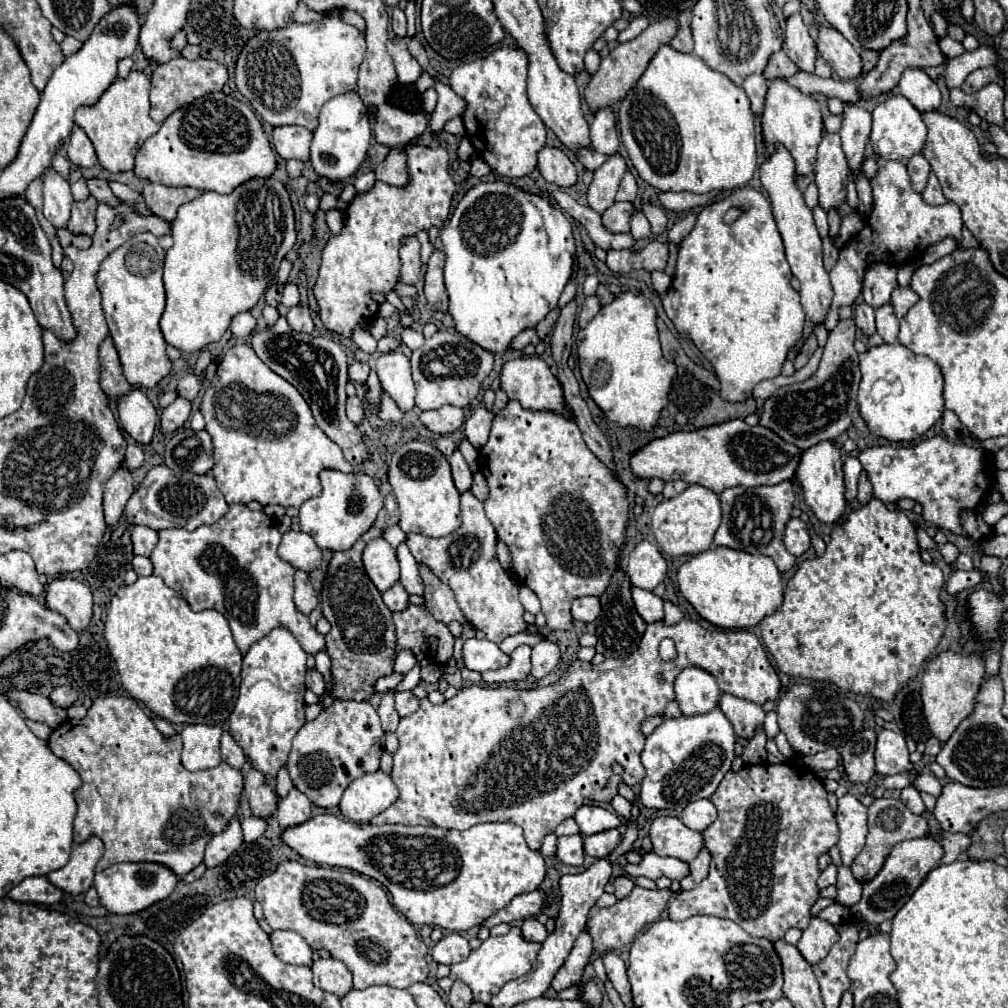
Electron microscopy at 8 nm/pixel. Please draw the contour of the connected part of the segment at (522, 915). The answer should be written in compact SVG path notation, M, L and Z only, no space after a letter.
M530 891L530 893L522 893L518 897L514 897L506 907L502 907L498 913L494 913L494 917L488 917L486 921L482 921L480 927L480 941L488 939L490 929L498 923L512 923L514 921L524 921L528 917L534 917L542 911L544 905L548 905L552 899L550 893L542 893L542 891Z

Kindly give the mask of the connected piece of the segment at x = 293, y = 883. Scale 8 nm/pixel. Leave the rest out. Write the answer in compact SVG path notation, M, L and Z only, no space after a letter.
M282 861L276 871L262 877L256 885L256 901L264 909L264 919L272 929L288 929L300 933L312 949L326 949L338 961L342 961L354 977L354 989L366 989L372 985L390 985L406 989L416 981L428 977L428 947L416 935L412 923L400 915L388 901L384 887L376 881L364 879L360 873L336 867L312 867L298 861Z

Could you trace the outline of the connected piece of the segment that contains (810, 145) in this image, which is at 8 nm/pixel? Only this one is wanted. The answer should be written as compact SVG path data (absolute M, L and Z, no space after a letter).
M774 79L768 87L766 105L762 113L762 137L768 153L776 151L776 145L784 145L796 163L796 175L808 175L814 171L816 161L816 147L822 139L824 125L818 101L810 95L800 93L796 87L788 85L784 79Z

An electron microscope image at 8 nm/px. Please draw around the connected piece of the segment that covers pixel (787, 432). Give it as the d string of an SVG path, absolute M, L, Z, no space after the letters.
M842 319L828 335L818 371L806 381L782 387L774 395L770 395L764 401L760 425L774 431L786 443L792 443L798 449L808 449L820 441L836 439L838 435L842 435L850 427L852 413L856 411L856 393L860 383L854 333L854 319Z

